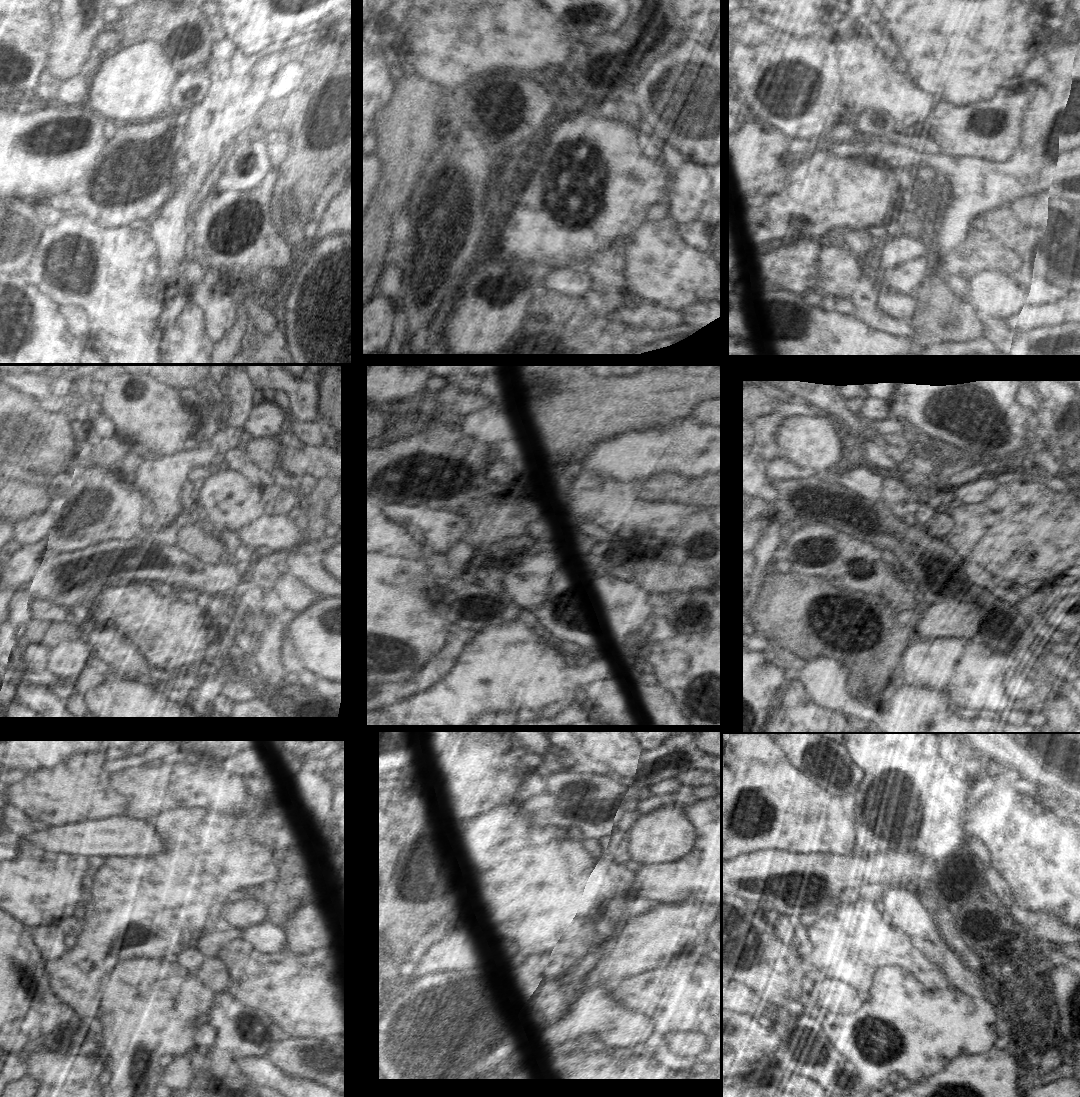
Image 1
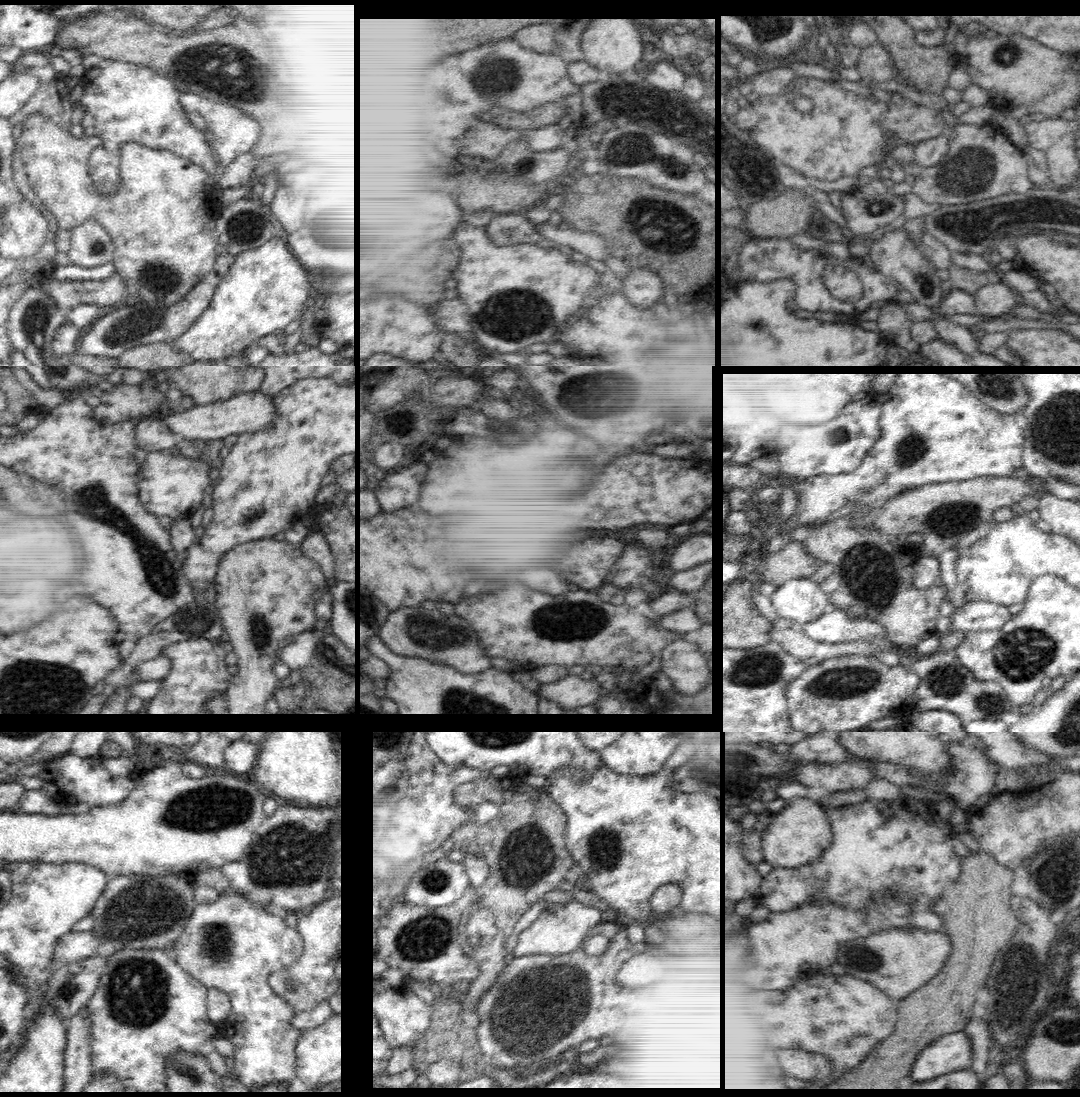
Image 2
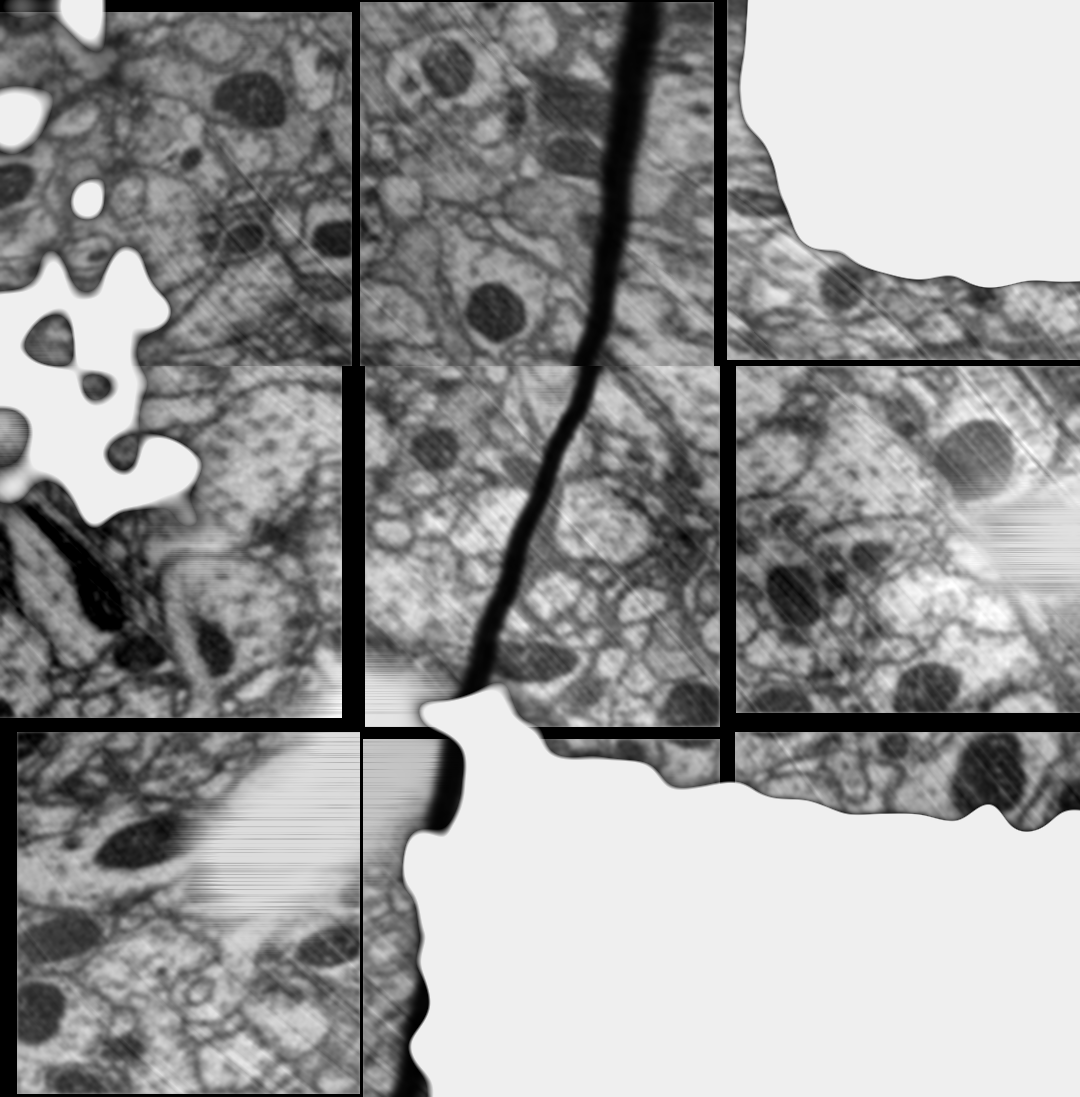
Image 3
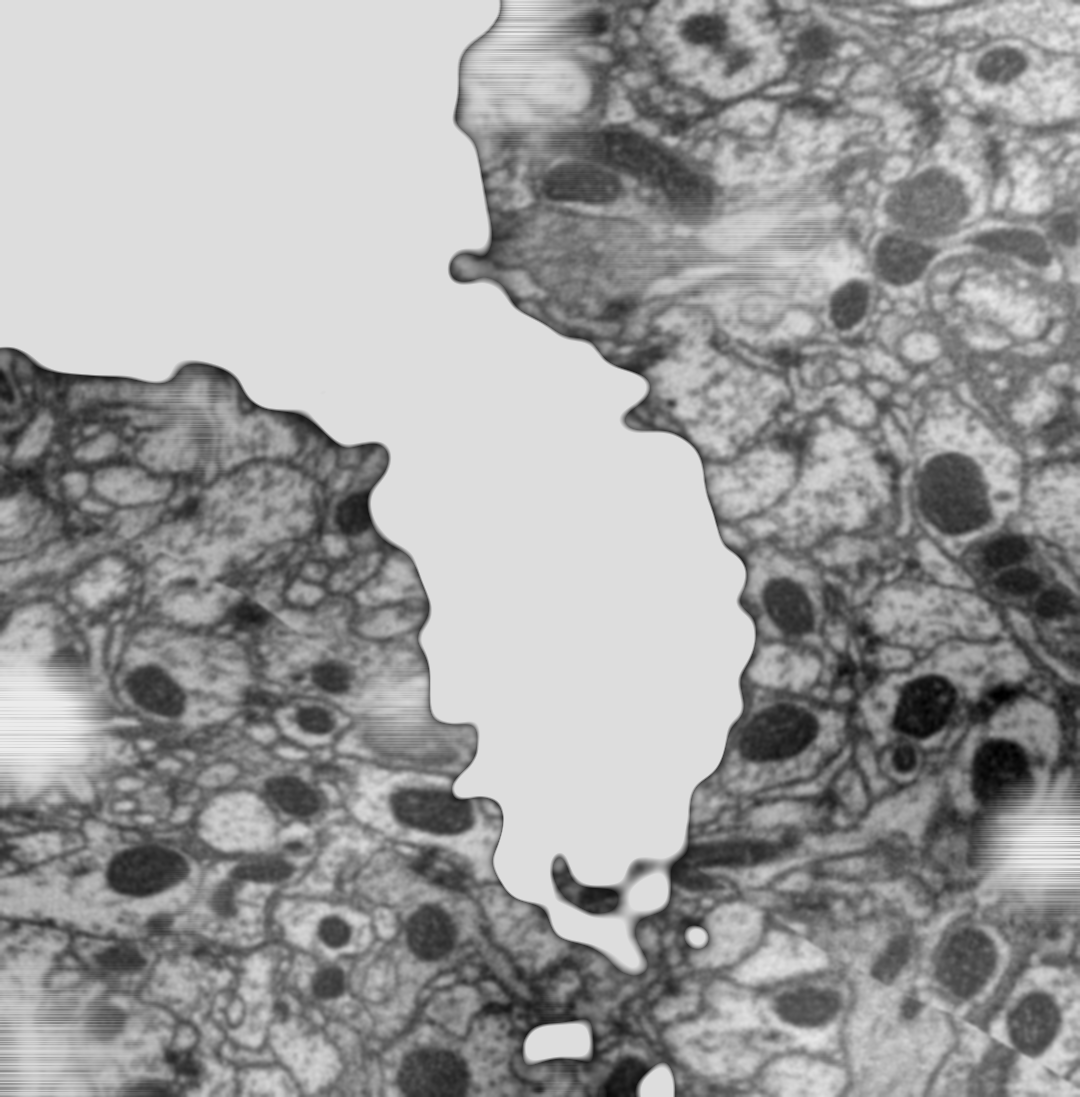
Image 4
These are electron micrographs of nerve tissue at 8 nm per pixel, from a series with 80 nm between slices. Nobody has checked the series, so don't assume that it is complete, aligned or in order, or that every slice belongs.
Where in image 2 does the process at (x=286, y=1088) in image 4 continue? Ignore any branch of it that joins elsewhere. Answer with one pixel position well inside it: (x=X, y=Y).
(x=328, y=1054)

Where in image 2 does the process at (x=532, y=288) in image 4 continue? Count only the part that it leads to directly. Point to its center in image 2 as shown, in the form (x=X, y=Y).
(x=588, y=243)

